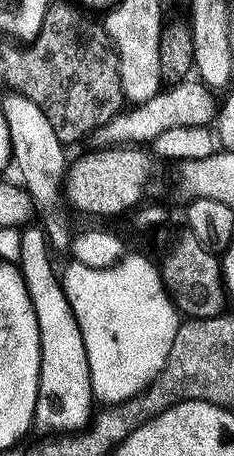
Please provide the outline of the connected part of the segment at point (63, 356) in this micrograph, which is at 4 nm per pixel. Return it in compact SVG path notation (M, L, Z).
M31 229L22 231L23 255L17 262L23 271L23 279L35 305L43 349L43 379L39 381L35 426L38 430L49 432L48 434L66 436L85 430L91 424L91 405L96 405L97 399L91 387L91 369L89 356L85 352L85 336L81 336L81 324L77 324L77 316L69 304L69 296L63 289L60 275L58 272L56 274L55 266L51 263L51 243L42 229Z

